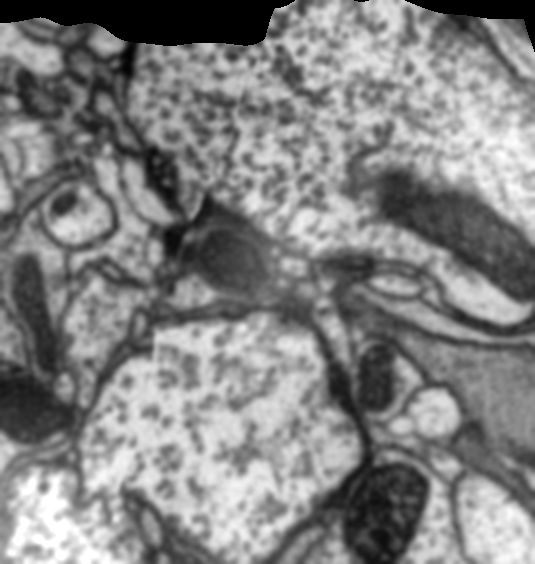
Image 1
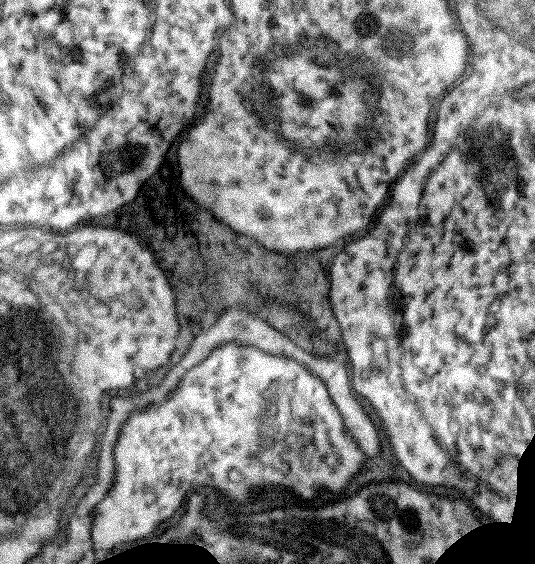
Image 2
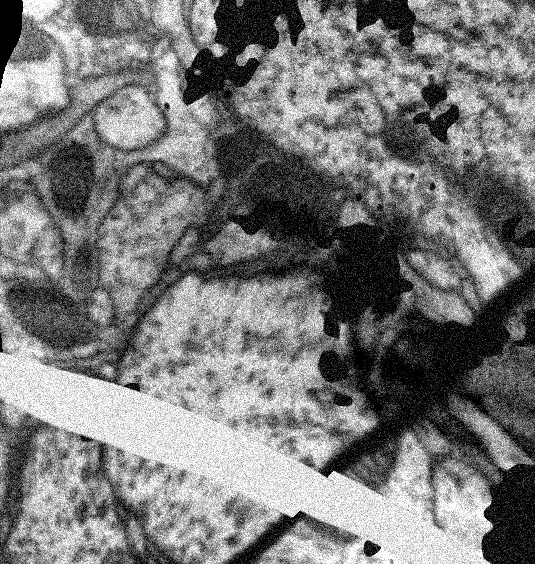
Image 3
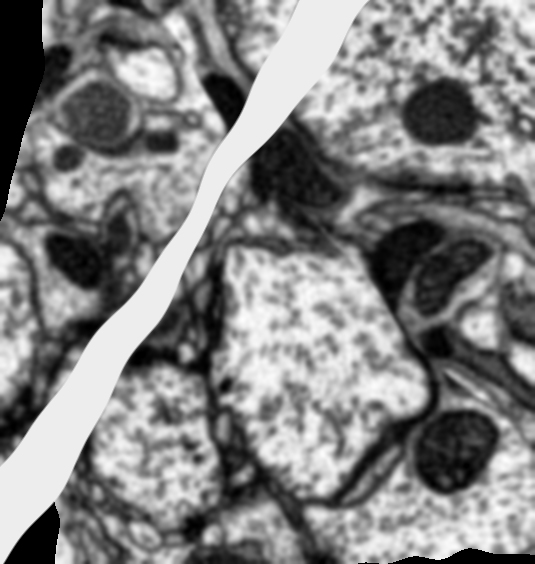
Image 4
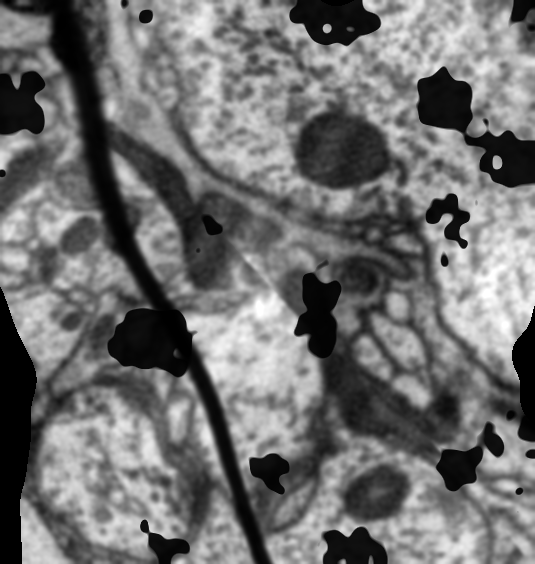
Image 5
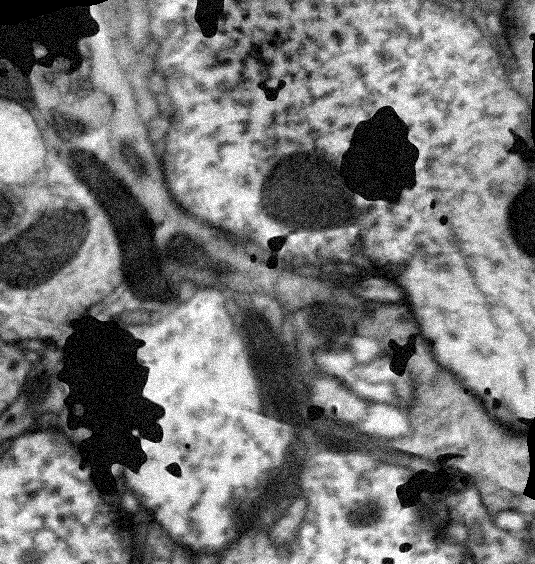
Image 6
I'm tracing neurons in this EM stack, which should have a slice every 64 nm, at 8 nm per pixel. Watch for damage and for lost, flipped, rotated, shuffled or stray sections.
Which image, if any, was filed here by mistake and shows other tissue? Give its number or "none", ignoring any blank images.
2

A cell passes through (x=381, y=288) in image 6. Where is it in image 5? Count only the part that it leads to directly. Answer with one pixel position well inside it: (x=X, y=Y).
(x=407, y=242)

